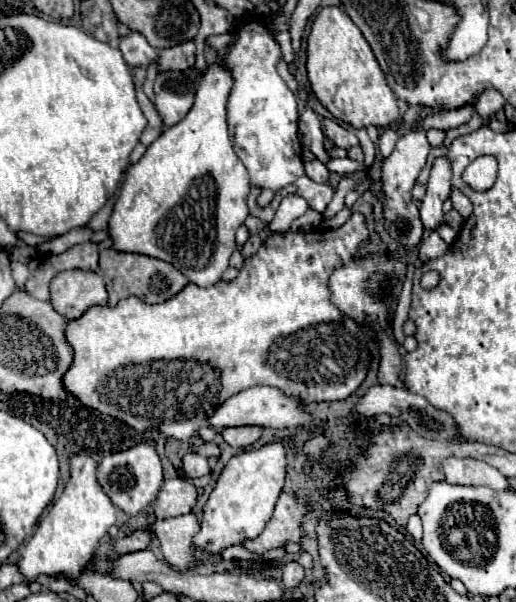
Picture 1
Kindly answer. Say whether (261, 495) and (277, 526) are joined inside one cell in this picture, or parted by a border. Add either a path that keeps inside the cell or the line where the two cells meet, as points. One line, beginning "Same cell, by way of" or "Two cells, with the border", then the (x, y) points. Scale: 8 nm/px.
Two cells, with the border (242, 545), (245, 540), (254, 540), (263, 532), (282, 493)

